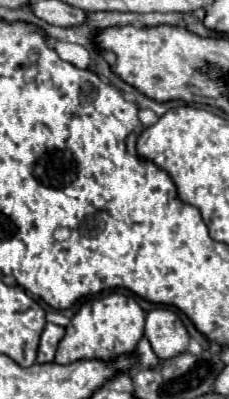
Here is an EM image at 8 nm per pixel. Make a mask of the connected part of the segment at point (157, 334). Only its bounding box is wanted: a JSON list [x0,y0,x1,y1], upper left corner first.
[145,308,189,360]

